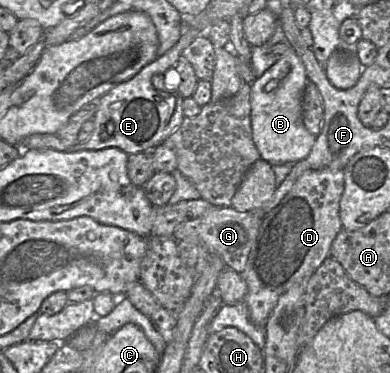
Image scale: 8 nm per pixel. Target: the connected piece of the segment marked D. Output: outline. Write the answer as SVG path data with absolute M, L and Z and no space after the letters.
M307 170L280 203L262 218L246 267L240 274L248 287L243 302L255 325L265 328L279 297L294 285L306 282L330 256L331 244L343 228L339 216L343 191L343 170Z

